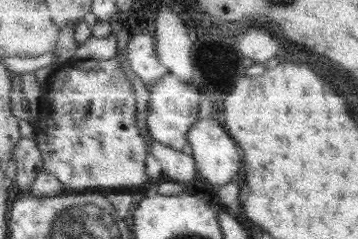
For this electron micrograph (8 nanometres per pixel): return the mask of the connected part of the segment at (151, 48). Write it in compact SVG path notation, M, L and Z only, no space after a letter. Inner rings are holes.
M142 32L129 37L127 59L130 68L147 87L170 73L170 69L159 59L155 37Z

